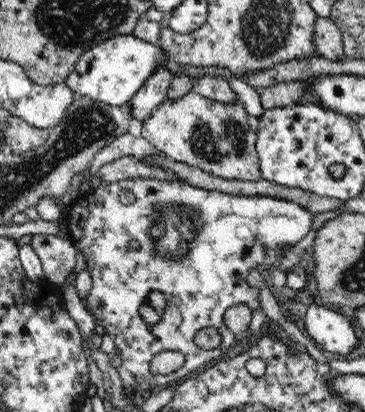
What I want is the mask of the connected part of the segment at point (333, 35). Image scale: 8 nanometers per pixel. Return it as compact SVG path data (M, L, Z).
M317 17L314 24L316 54L331 61L347 59L343 50L342 34L329 18Z

